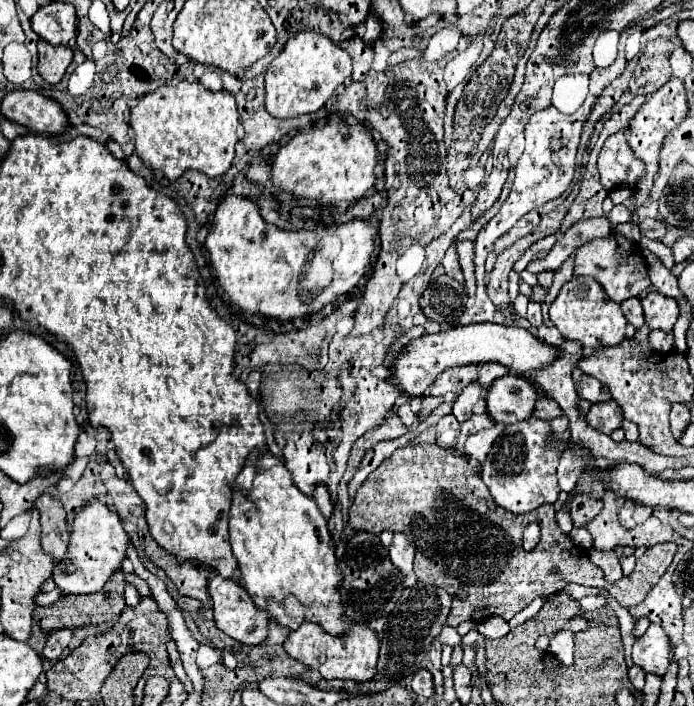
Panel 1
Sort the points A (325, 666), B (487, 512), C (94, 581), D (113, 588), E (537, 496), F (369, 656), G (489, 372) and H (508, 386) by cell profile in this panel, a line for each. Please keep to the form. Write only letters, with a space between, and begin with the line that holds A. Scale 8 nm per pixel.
A F
B
C
D
E
G
H

